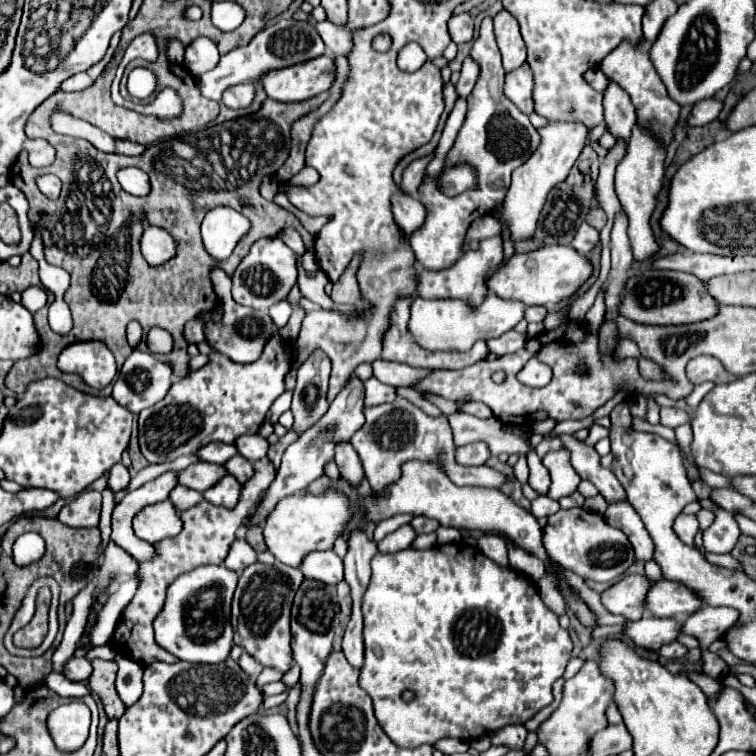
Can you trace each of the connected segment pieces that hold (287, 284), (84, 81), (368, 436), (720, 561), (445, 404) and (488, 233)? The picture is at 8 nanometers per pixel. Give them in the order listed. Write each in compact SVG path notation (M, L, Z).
M279 237L259 239L257 243L253 243L251 251L245 255L245 259L241 259L235 273L231 275L233 299L239 305L247 305L253 309L269 309L271 305L279 303L287 297L287 293L297 281L295 259L297 255Z
M77 73L69 79L65 79L65 83L61 83L61 91L81 91L85 87L89 87L93 83L93 79L87 73Z
M395 399L393 403L385 403L379 407L365 407L365 425L351 437L351 445L361 457L365 477L371 483L373 491L381 495L385 487L397 483L401 477L401 463L409 459L417 461L433 461L441 459L445 463L445 475L457 485L477 485L477 487L499 487L505 477L487 465L479 467L463 467L455 463L455 445L451 427L445 417L429 417L421 409L413 407L407 399Z
M705 553L705 559L718 567L725 567L726 569L735 569L736 571L743 571L741 564L734 559L729 553L728 554L714 554Z
M425 393L425 398L436 405L445 415L451 415L457 411L456 403L453 401L446 400L430 393Z
M483 215L481 219L473 221L469 231L467 231L467 241L465 241L465 249L467 249L467 243L471 239L483 239L483 237L493 237L493 235L499 235L501 233L501 225L499 225L499 219L495 219L493 215Z

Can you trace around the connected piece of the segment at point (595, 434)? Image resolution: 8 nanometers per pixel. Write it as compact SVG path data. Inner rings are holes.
M593 423L593 425L589 427L589 437L585 439L585 443L587 443L587 445L595 445L599 439L603 439L603 437L607 437L607 435L609 435L609 429Z

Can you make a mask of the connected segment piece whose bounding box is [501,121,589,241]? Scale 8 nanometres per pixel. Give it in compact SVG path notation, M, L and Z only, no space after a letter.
M549 121L545 127L539 127L537 131L541 135L541 143L537 151L533 151L533 155L513 171L513 183L503 201L501 223L509 225L513 241L529 239L533 235L547 193L553 185L561 183L569 175L569 169L583 151L589 135L589 129L577 121Z

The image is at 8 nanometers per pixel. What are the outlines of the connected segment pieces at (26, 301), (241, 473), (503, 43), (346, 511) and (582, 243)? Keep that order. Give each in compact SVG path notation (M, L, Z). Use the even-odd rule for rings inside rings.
M29 287L23 291L23 307L29 313L37 313L47 303L47 293L41 287Z
M235 455L233 459L229 459L229 463L225 463L223 467L227 469L229 475L233 473L233 477L235 477L239 483L245 483L245 481L253 475L253 465L251 465L247 459L243 459L241 455Z
M505 9L495 15L495 39L497 39L499 51L503 55L505 71L513 71L525 63L527 51L525 51L523 37L519 33L519 23Z
M327 491L323 495L291 495L281 499L277 503L277 509L273 509L273 515L263 525L263 537L267 549L273 553L273 557L285 565L299 567L301 559L311 551L325 551L331 549L335 539L345 533L345 525L351 515L349 499L341 493Z
M583 223L583 225L579 227L579 231L577 231L571 247L573 247L577 253L585 255L585 253L589 253L597 243L599 243L599 233L597 233L591 225Z

